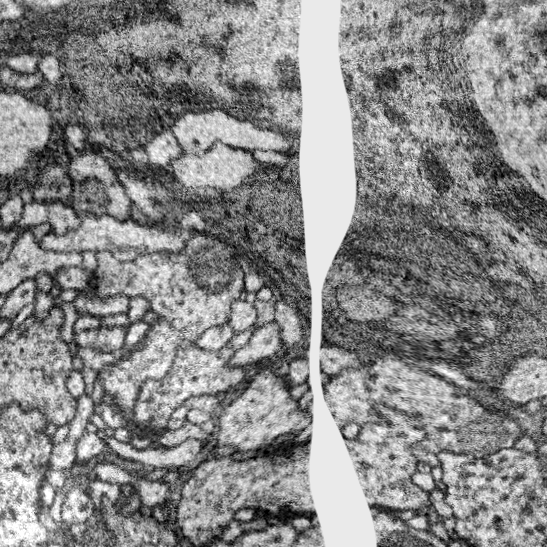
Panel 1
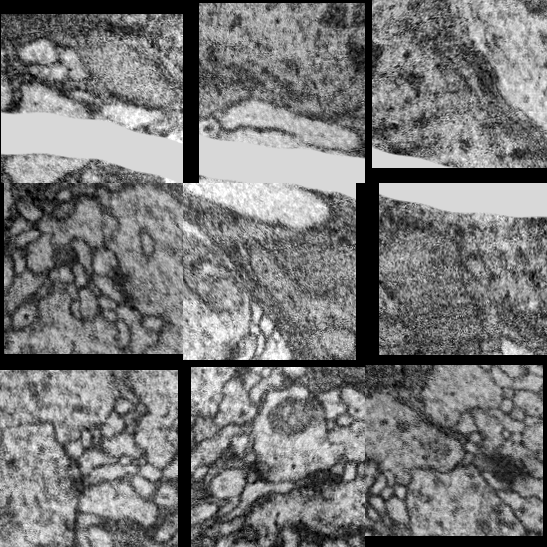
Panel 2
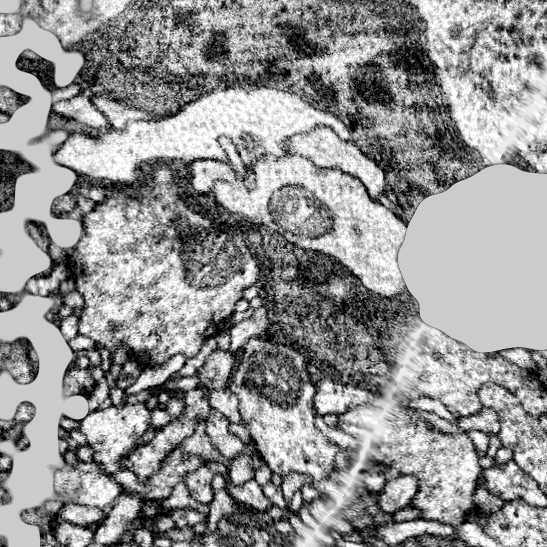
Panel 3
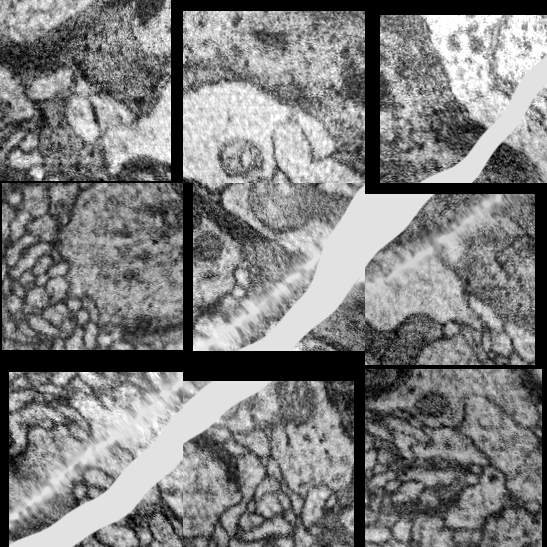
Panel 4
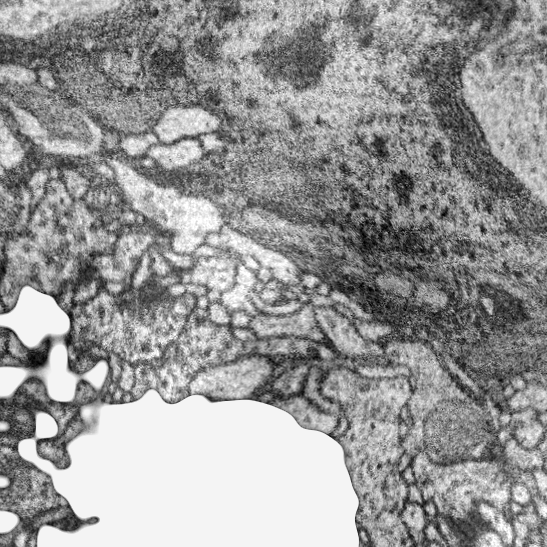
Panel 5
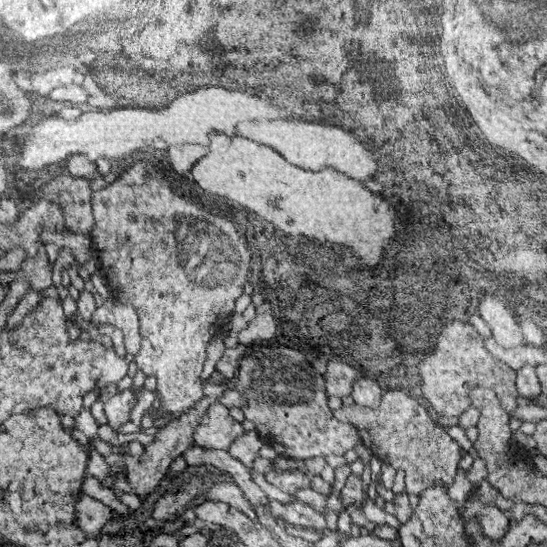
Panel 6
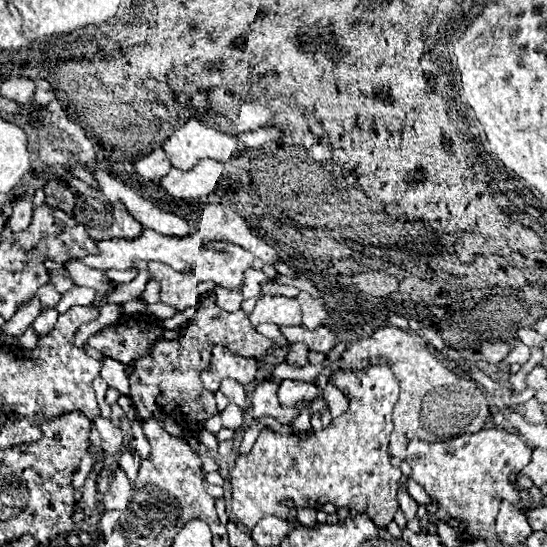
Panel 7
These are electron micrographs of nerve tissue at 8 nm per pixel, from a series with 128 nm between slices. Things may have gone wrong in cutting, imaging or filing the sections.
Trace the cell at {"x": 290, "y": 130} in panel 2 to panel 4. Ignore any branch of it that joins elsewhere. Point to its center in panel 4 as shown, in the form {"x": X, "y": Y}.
{"x": 314, "y": 182}

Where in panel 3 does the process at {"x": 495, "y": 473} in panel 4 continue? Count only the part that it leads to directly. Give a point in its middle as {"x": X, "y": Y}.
{"x": 508, "y": 481}

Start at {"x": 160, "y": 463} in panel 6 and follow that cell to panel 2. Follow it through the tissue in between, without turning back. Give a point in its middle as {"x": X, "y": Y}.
{"x": 204, "y": 454}

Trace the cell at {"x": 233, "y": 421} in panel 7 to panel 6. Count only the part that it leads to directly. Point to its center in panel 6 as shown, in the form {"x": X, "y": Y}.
{"x": 246, "y": 449}

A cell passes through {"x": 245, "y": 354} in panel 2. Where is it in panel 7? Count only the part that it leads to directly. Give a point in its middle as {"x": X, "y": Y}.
{"x": 255, "y": 280}

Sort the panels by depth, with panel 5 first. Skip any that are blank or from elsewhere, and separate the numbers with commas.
5, 7, 1, 2, 6, 3, 4

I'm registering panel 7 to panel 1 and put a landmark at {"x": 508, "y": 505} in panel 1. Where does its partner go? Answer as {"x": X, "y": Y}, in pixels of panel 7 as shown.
{"x": 468, "y": 495}

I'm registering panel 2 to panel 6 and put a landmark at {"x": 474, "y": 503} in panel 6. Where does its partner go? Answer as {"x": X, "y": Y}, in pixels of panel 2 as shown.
{"x": 477, "y": 504}

